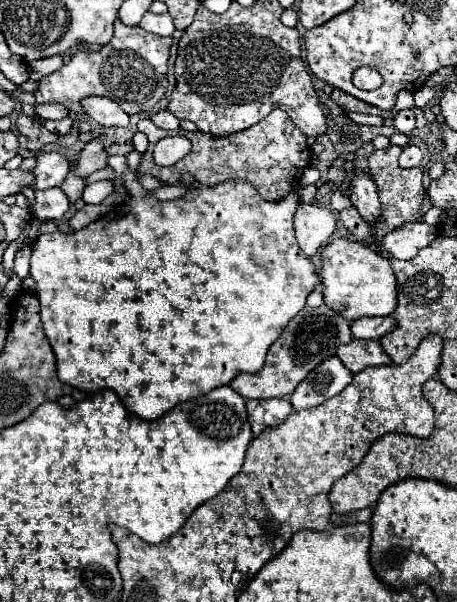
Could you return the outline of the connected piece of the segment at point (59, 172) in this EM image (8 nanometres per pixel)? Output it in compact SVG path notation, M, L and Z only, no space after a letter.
M39 152L35 154L35 158L37 158L37 166L33 170L35 190L57 188L63 184L63 180L71 172L69 160L59 152Z

